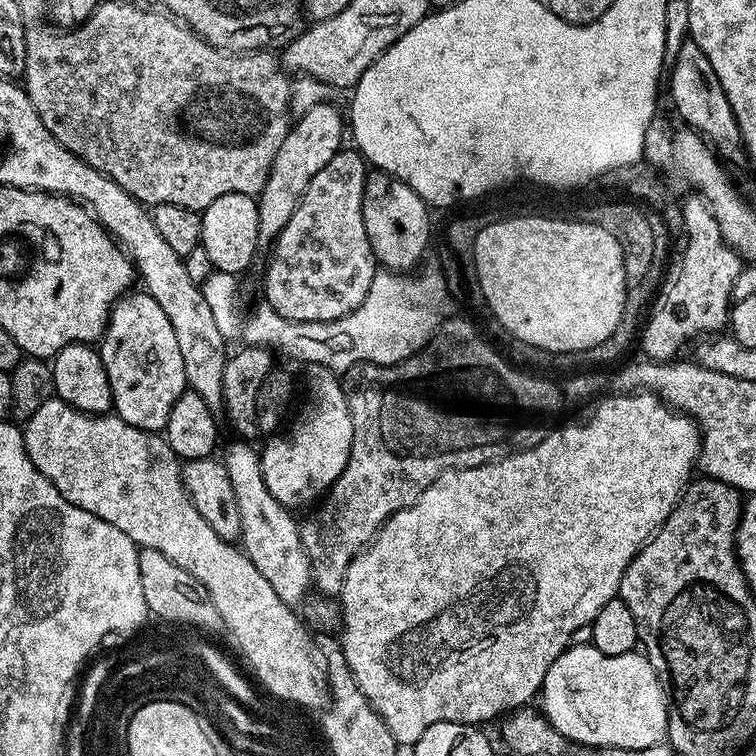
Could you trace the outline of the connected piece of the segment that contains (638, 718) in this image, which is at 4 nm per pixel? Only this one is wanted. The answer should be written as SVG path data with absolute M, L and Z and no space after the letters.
M591 643L578 644L569 646L556 659L554 666L546 670L542 689L542 714L552 723L554 730L558 730L558 734L562 734L573 745L585 744L586 747L597 750L642 750L665 743L668 734L668 699L664 696L658 674L654 674L648 657L636 650L611 656L602 654L602 650L592 647Z

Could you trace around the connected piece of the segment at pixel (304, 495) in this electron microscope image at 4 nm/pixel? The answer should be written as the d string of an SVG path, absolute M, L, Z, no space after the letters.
M317 364L311 365L308 371L308 405L300 416L300 421L289 432L276 436L260 452L262 478L266 478L266 487L282 507L289 510L304 508L307 504L315 505L323 497L334 481L346 470L350 458L350 446L354 438L354 426L348 409L348 397L343 383L338 381L337 373Z

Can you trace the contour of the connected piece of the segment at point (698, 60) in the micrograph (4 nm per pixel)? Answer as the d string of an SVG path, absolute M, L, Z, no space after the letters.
M689 38L682 42L682 50L671 61L672 77L667 77L666 88L672 94L672 104L676 112L685 120L687 127L699 132L712 145L721 161L732 164L744 164L746 153L740 139L740 127L734 118L734 110L730 106L730 98L726 98L726 90L722 90L722 82L718 82L718 74L710 58L706 58L696 41Z

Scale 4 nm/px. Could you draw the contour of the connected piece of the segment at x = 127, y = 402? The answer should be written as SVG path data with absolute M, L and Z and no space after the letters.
M129 291L113 304L98 351L106 366L106 378L110 378L115 415L135 428L163 433L174 402L188 388L178 338L174 338L174 326L170 326L166 310L148 292Z

